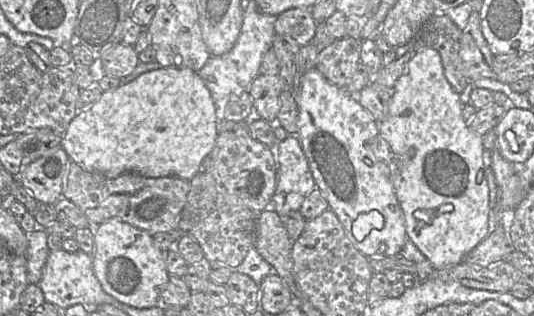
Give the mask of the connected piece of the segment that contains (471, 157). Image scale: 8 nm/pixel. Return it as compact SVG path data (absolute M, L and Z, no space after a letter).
M428 47L416 51L391 90L387 115L377 124L380 136L393 154L412 157L406 167L393 177L407 238L435 269L445 269L462 262L489 233L489 189L483 163L482 137L465 123L461 97L445 77L438 51Z

